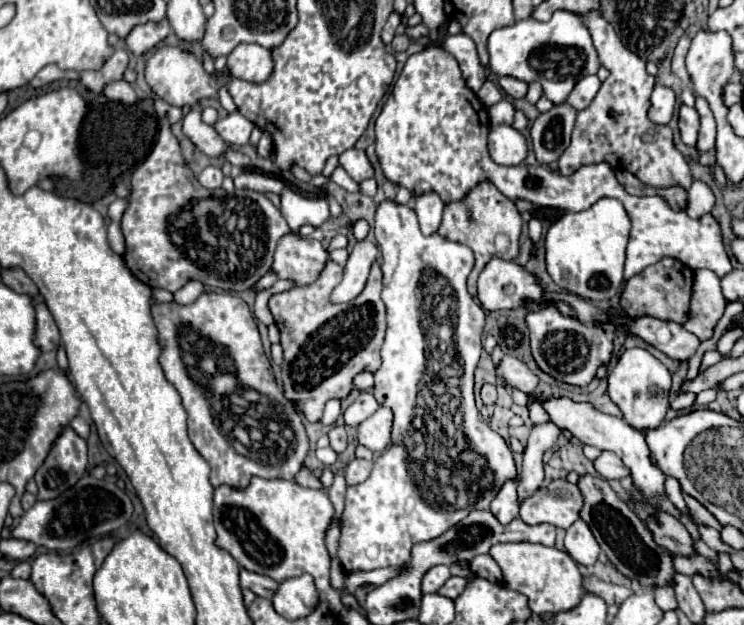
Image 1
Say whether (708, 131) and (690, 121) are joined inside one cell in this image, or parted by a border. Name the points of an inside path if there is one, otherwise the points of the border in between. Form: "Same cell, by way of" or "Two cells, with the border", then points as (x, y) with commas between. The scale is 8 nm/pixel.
Two cells, with the border (695, 107), (695, 109), (698, 111), (698, 114), (700, 115), (701, 120), (698, 143), (696, 144), (695, 149)

